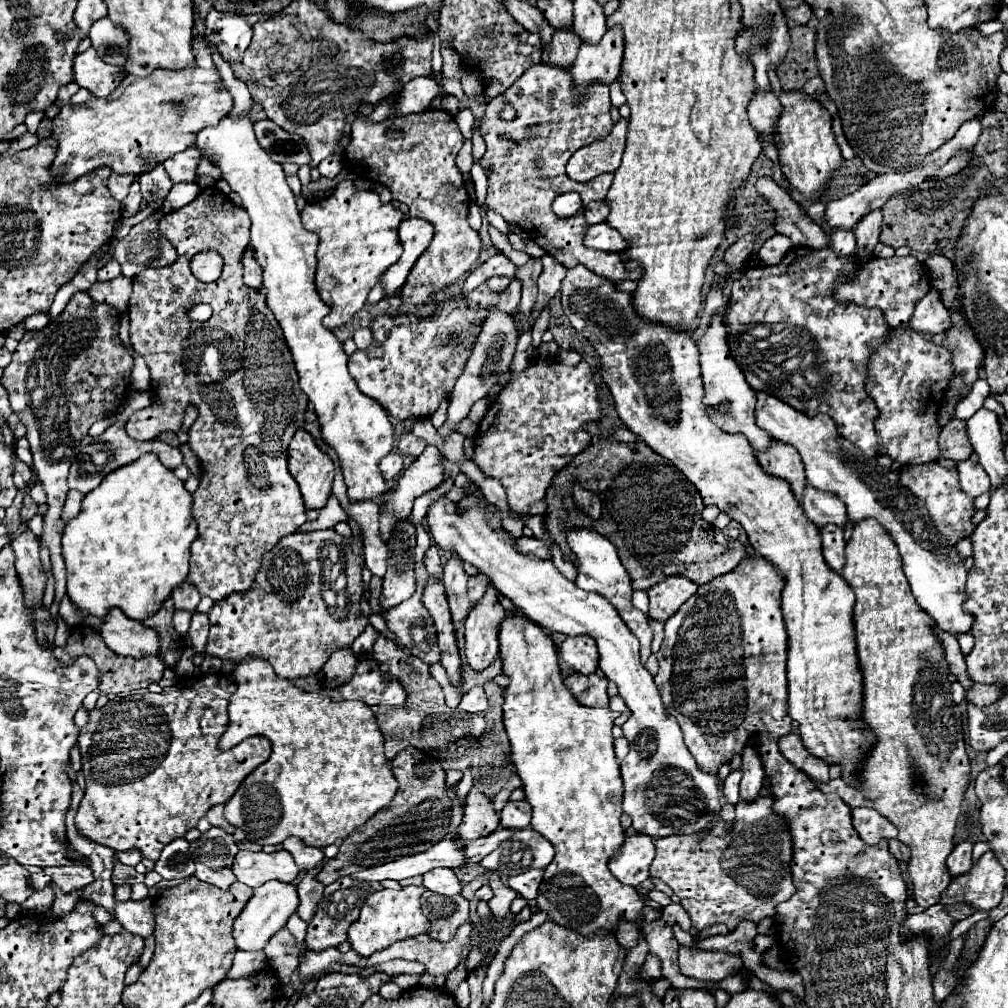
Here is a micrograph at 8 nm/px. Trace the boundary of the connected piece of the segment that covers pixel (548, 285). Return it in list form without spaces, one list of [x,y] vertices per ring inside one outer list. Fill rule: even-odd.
[[[543,256],[543,272],[539,276],[539,294],[537,294],[537,302],[533,306],[533,320],[541,314],[541,310],[555,298],[555,294],[561,288],[561,282],[565,278],[567,268],[563,268],[553,256]]]

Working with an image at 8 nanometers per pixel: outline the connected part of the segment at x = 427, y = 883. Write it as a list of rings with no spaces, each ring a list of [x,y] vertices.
[[[433,868],[423,874],[423,886],[443,894],[443,896],[455,896],[461,892],[461,882],[457,880],[455,872],[451,868]]]

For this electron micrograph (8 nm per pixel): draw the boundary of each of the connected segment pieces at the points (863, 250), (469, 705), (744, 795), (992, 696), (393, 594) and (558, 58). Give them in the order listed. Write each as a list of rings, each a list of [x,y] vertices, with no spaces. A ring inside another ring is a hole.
[[[871,210],[869,214],[865,214],[859,224],[855,224],[853,232],[857,238],[857,256],[861,260],[869,260],[873,246],[879,242],[879,232],[881,232],[881,222],[883,222],[883,214],[881,210]]]
[[[481,686],[471,688],[467,694],[463,694],[459,710],[469,712],[469,714],[477,714],[477,712],[485,712],[487,710],[487,698]]]
[[[753,748],[743,752],[743,780],[741,780],[741,800],[755,800],[761,794],[763,786],[763,768],[759,768],[759,756],[755,756]]]
[[[973,682],[969,690],[965,690],[965,700],[969,704],[975,704],[975,706],[987,706],[987,704],[993,704],[995,700],[999,700],[1003,696],[1003,684],[979,684],[979,682]]]
[[[399,520],[387,542],[387,574],[383,576],[381,606],[391,608],[415,592],[413,550],[415,550],[415,526],[411,520]]]
[[[553,28],[553,30],[555,32],[553,32],[553,38],[551,38],[551,44],[543,48],[541,62],[571,68],[581,40],[579,40],[579,36],[575,34],[573,28]]]

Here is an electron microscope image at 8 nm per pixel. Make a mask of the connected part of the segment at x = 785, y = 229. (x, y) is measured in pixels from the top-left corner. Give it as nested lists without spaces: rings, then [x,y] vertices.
[[[761,176],[757,180],[759,194],[771,204],[775,212],[775,230],[793,240],[795,246],[809,248],[825,248],[827,236],[825,232],[805,214],[805,210],[791,198],[787,190],[783,190],[771,178]]]

